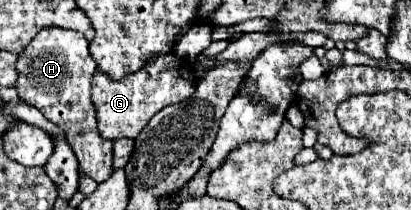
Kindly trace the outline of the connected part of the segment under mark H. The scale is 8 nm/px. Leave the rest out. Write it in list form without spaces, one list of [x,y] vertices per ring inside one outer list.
[[[43,27],[37,37],[23,49],[19,55],[19,97],[37,107],[51,123],[59,125],[75,151],[79,161],[79,171],[91,175],[97,183],[103,183],[111,177],[111,147],[113,141],[107,141],[99,135],[97,129],[97,111],[91,103],[91,85],[97,71],[97,63],[89,55],[89,41],[83,33],[61,27]]]

